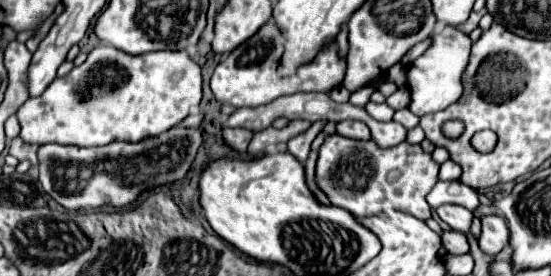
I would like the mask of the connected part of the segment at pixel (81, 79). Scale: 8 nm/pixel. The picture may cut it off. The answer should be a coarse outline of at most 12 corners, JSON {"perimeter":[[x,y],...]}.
{"perimeter":[[100,45],[18,111],[26,143],[108,145],[202,99],[186,51]]}

